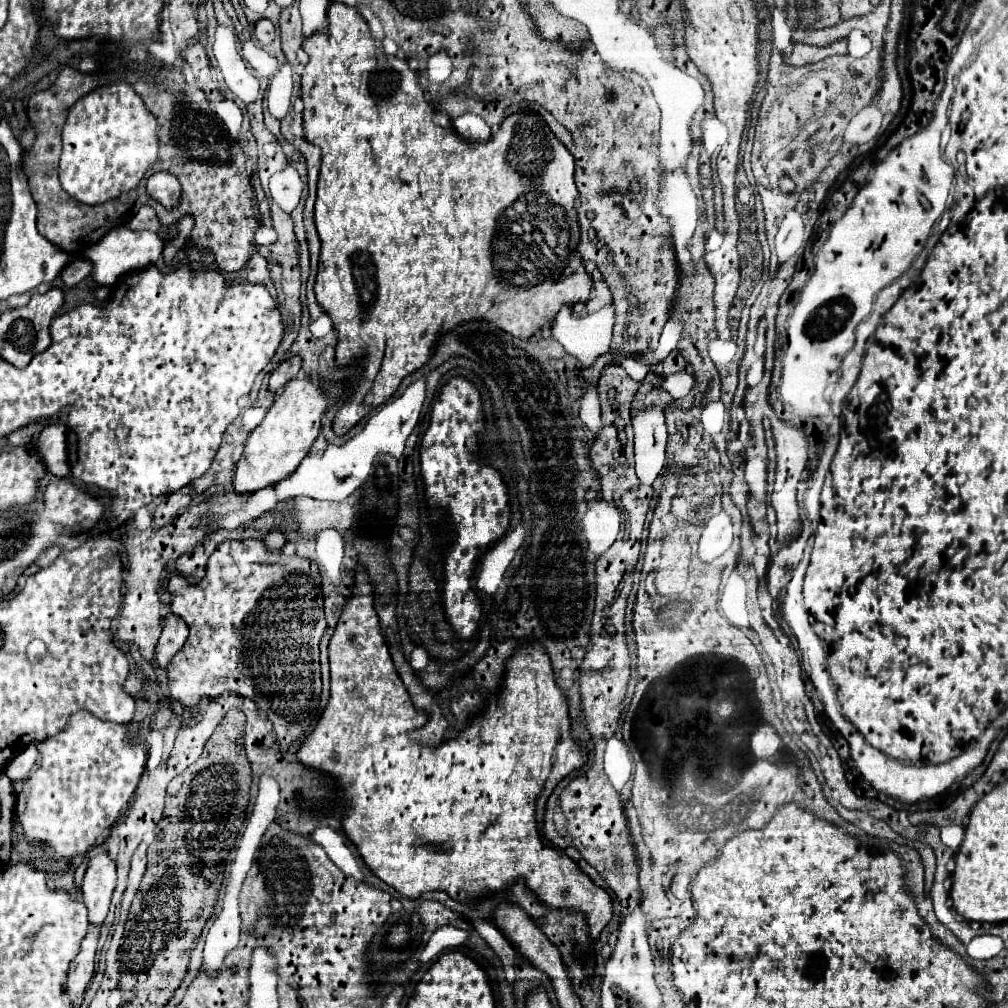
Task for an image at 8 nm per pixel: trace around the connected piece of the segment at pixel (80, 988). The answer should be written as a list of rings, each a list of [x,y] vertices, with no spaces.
[[[90,923],[86,937],[80,943],[80,953],[72,959],[70,969],[68,969],[68,981],[66,987],[72,995],[72,999],[76,1001],[74,1005],[78,1005],[78,999],[82,997],[84,989],[88,987],[92,975],[94,975],[94,953],[98,947],[98,937],[100,937],[100,929],[94,923]]]

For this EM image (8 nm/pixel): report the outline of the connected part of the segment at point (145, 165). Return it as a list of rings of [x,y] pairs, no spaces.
[[[116,81],[114,85],[106,85],[94,89],[86,95],[86,99],[78,99],[70,109],[68,123],[62,131],[62,157],[60,157],[60,183],[62,189],[76,201],[84,205],[98,205],[116,199],[120,193],[138,187],[144,173],[158,161],[158,121],[146,109],[142,97],[134,91],[134,87],[126,81]]]

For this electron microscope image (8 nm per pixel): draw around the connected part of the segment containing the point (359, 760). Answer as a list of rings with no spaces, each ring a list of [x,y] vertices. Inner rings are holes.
[[[360,567],[354,595],[346,603],[330,639],[330,681],[330,703],[312,735],[302,743],[298,759],[338,779],[348,801],[348,815],[344,815],[342,827],[376,877],[404,897],[416,899],[426,891],[446,891],[452,899],[460,901],[506,889],[522,877],[550,907],[582,909],[588,915],[590,939],[598,939],[600,931],[612,919],[612,897],[594,885],[572,859],[560,857],[560,851],[542,835],[546,799],[560,779],[586,761],[586,753],[570,737],[566,699],[562,691],[556,689],[550,657],[542,645],[530,645],[512,655],[506,663],[500,695],[496,695],[496,699],[488,703],[488,711],[458,737],[458,777],[442,775],[442,771],[446,771],[442,769],[442,755],[424,751],[408,737],[410,731],[426,723],[426,713],[414,709],[392,665],[380,633],[378,615],[372,607],[372,587]],[[340,735],[348,735],[348,741],[340,741]]]

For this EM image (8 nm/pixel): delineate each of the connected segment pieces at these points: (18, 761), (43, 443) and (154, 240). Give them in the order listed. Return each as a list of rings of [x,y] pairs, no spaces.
[[[30,747],[24,749],[24,751],[20,751],[16,757],[12,757],[12,759],[4,765],[4,773],[6,773],[6,775],[12,775],[12,781],[14,781],[14,783],[28,777],[28,773],[30,773],[30,769],[32,769],[32,765],[34,765],[34,763],[32,763],[34,757],[32,757],[30,751],[32,751]]]
[[[46,425],[38,437],[38,453],[46,463],[46,469],[56,477],[66,477],[70,473],[66,459],[66,427]]]
[[[118,227],[112,229],[108,235],[104,235],[100,239],[100,243],[92,245],[86,251],[86,257],[94,263],[94,271],[92,271],[92,279],[98,285],[112,285],[120,275],[128,273],[128,271],[136,271],[140,267],[146,267],[148,263],[156,263],[162,255],[164,249],[164,241],[150,231],[130,231],[126,227]]]

